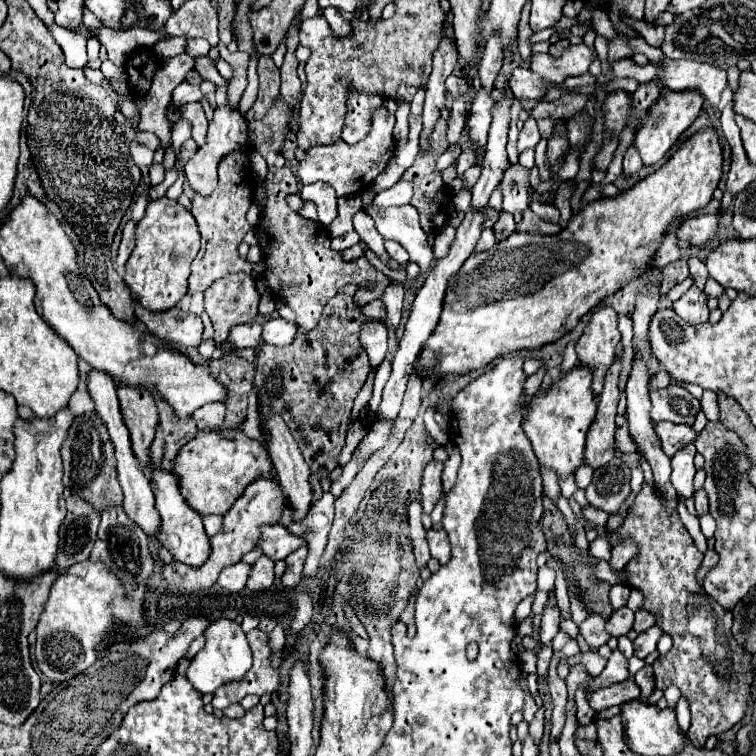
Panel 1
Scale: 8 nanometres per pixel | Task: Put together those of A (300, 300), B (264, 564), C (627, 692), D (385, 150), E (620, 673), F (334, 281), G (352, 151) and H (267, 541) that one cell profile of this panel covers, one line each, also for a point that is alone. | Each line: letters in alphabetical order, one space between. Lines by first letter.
A F
B
C
D G
E
H

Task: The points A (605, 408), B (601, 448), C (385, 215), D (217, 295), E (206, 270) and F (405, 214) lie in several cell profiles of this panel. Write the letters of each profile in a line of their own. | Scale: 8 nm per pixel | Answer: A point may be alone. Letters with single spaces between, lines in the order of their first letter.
A B
C F
D
E

